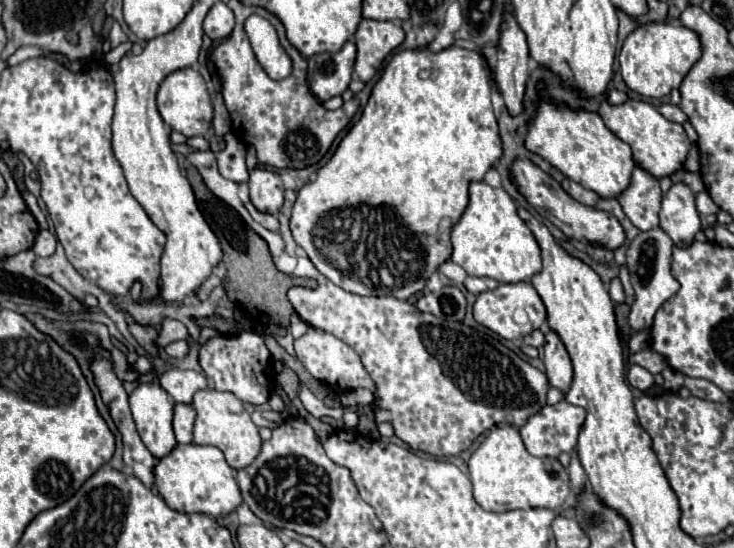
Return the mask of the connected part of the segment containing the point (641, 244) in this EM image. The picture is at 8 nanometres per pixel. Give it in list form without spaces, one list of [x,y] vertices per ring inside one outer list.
[[[655,227],[651,231],[639,233],[627,251],[627,267],[629,267],[631,283],[635,289],[635,303],[629,313],[629,327],[633,333],[647,331],[653,323],[657,309],[679,289],[679,283],[673,279],[673,275],[669,271],[671,249],[673,249],[671,237],[661,227]]]

